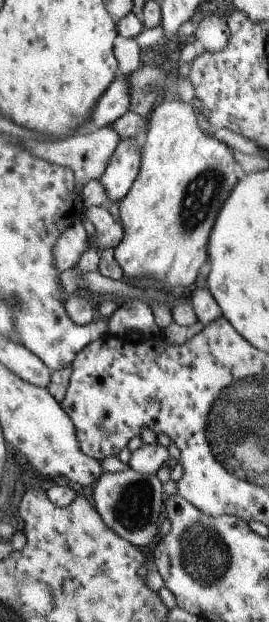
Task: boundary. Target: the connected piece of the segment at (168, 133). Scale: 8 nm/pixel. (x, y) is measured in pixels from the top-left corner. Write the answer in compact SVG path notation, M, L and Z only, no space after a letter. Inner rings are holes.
M181 99L160 103L151 111L150 117L146 119L146 136L141 154L143 159L139 177L118 207L124 237L114 247L114 259L121 267L126 281L153 279L163 285L157 288L162 291L176 286L188 287L196 281L196 273L208 257L206 245L210 241L219 211L240 180L238 163L230 146L200 130L192 103Z

